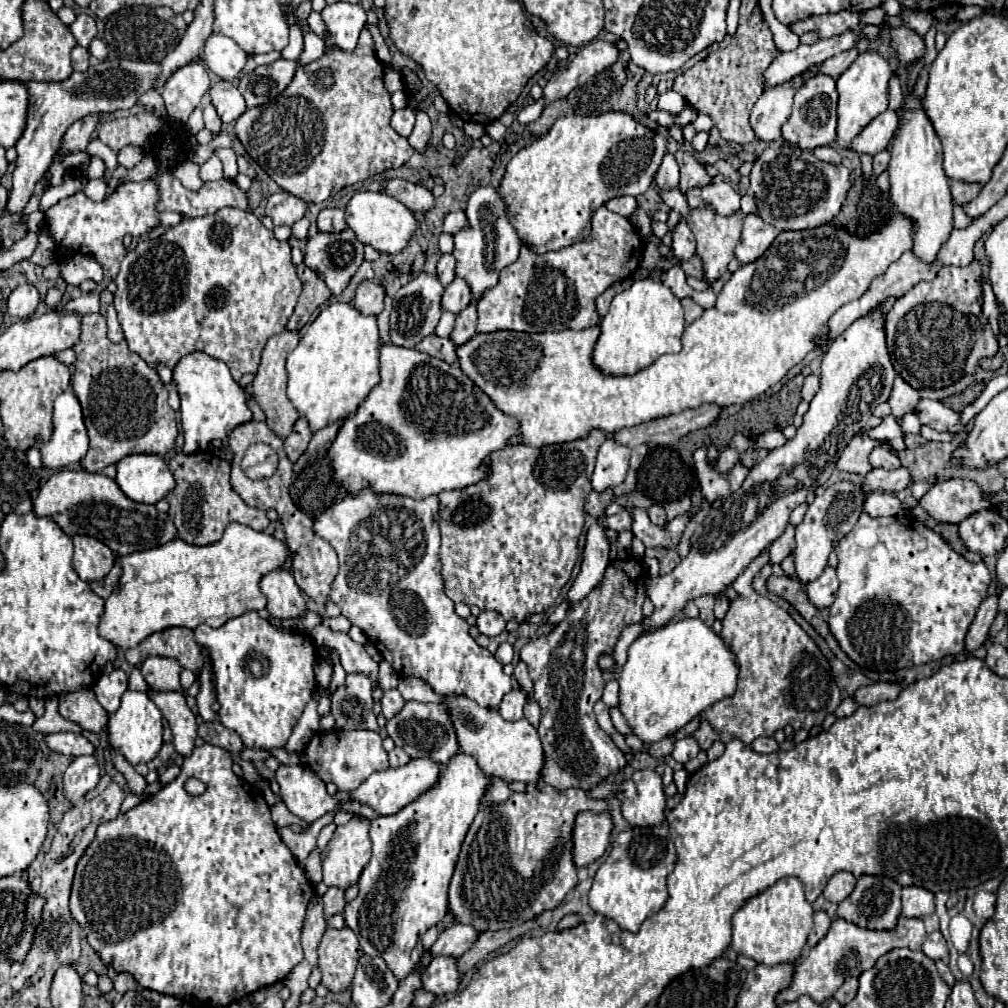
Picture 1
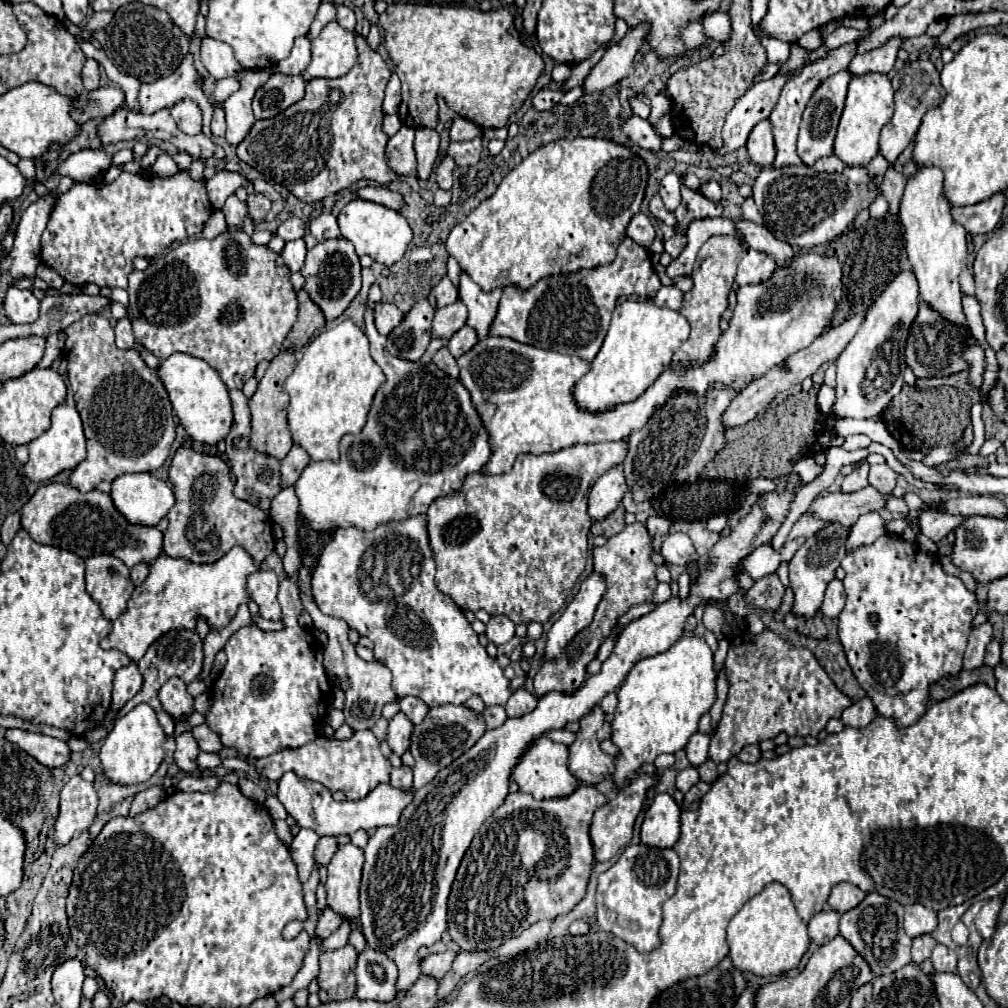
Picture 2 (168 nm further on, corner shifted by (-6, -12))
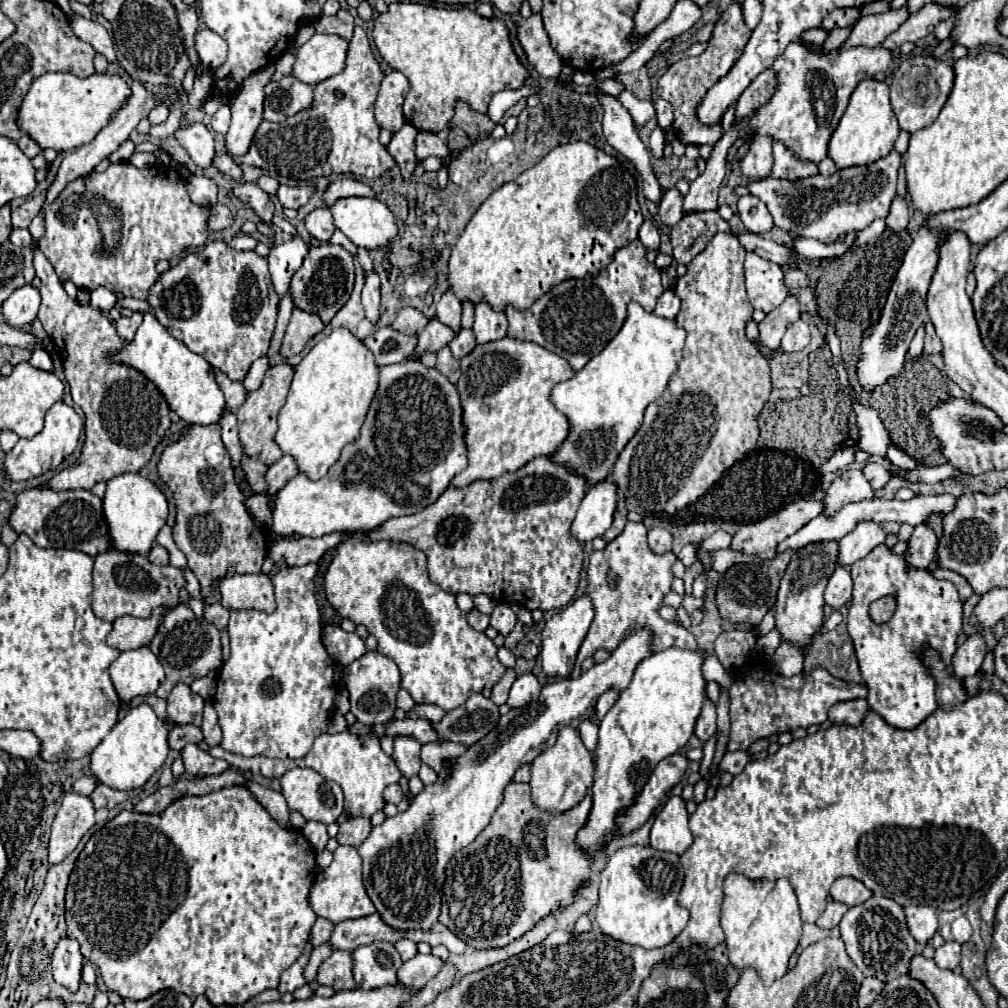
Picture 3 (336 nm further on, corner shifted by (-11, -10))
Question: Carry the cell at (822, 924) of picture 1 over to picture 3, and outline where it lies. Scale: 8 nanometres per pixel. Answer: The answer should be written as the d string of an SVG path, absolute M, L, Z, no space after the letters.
M831 900L831 902L827 904L827 908L825 908L825 912L819 916L817 926L819 926L819 928L827 928L827 930L837 928L837 924L841 922L841 918L843 918L845 912L847 912L847 906L845 906L845 904Z

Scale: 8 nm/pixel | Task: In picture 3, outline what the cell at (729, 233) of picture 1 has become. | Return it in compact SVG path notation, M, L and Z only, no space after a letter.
M717 232L707 248L689 262L687 274L675 284L675 294L681 298L681 310L675 320L687 330L683 358L663 394L645 408L643 424L621 450L611 476L621 496L635 508L667 514L683 510L703 496L727 468L751 452L759 438L757 414L771 394L771 368L769 360L759 356L757 348L745 336L745 322L751 318L753 306L745 294L743 262L745 248L737 244L737 238Z

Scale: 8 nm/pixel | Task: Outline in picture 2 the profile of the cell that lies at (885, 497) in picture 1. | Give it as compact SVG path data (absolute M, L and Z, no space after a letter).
M868 512L862 514L848 532L846 540L846 552L852 552L860 546L870 546L876 538L880 538L886 532L886 522L878 512Z

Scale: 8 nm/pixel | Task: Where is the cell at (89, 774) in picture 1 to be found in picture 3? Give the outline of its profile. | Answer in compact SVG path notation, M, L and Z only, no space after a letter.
M73 790L65 792L61 808L51 826L49 864L59 864L69 852L75 850L85 832L95 824L95 808L89 796Z

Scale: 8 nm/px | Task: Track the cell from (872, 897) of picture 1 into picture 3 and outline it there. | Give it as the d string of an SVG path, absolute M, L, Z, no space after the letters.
M873 896L867 902L849 908L839 922L839 932L851 960L863 970L863 974L875 976L883 982L895 980L897 976L909 972L911 958L917 954L917 942L905 924L903 908L885 896Z

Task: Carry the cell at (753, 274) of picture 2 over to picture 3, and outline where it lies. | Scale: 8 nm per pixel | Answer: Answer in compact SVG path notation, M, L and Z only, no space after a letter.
M747 252L745 286L753 308L761 308L765 314L779 308L789 294L785 292L781 268L755 252Z

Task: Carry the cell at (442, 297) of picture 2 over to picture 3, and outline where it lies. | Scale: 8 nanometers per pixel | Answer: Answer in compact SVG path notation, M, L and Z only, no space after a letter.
M451 288L437 302L437 314L435 316L443 324L451 326L453 330L461 330L459 328L459 320L461 320L461 300L455 296L455 292Z

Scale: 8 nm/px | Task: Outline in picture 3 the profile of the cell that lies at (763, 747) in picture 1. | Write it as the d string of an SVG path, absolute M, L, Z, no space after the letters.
M737 750L737 752L725 752L721 764L719 764L719 772L731 772L733 776L739 774L747 762L751 760L751 754L745 750Z

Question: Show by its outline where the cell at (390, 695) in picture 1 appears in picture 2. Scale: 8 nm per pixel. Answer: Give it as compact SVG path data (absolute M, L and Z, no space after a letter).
M398 712L390 724L388 724L388 746L394 754L402 756L404 752L408 752L408 746L410 746L410 736L412 736L412 730L414 730L414 724L402 714Z

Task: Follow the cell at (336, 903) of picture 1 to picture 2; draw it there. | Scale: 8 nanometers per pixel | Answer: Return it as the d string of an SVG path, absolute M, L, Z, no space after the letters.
M324 908L322 916L318 920L318 926L316 926L316 936L322 938L322 940L328 938L332 932L338 930L340 924L342 924L342 918L332 908Z

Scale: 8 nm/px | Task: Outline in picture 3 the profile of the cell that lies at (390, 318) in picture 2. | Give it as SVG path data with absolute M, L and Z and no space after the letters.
M401 308L391 326L397 332L421 332L425 324L427 324L427 318L421 312L417 312L415 308Z

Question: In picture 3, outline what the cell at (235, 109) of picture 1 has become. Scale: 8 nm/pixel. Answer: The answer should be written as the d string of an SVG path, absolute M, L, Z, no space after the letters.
M265 66L251 76L247 76L241 86L235 90L235 94L229 100L231 108L231 126L225 136L225 148L231 156L243 156L249 150L249 144L253 140L255 130L261 124L263 114L263 88L267 82L271 82L271 76L275 74L275 66Z

